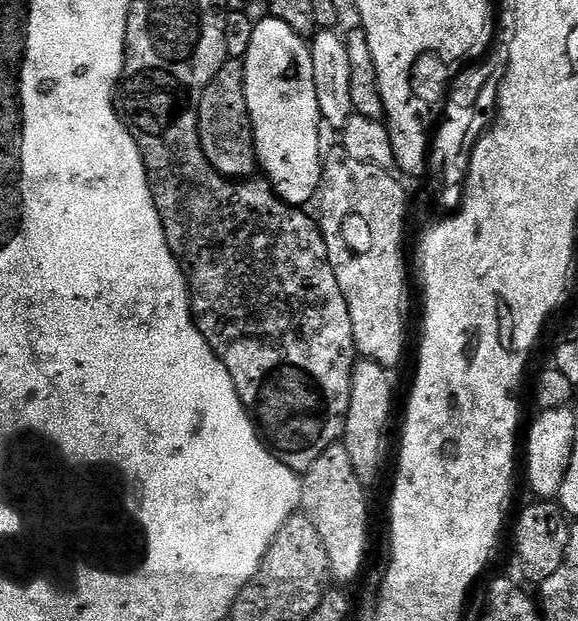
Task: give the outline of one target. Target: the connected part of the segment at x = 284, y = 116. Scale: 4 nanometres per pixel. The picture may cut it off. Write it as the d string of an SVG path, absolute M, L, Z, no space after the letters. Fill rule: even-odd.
M265 18L254 25L244 67L248 114L261 171L285 204L306 206L322 187L324 159L324 121L316 98L316 78L312 78L310 45L284 22Z

